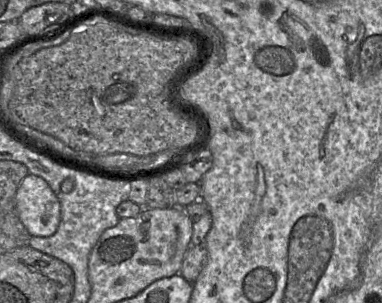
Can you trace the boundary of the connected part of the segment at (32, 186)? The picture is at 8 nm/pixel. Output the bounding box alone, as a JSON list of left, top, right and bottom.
[16,174,61,236]

